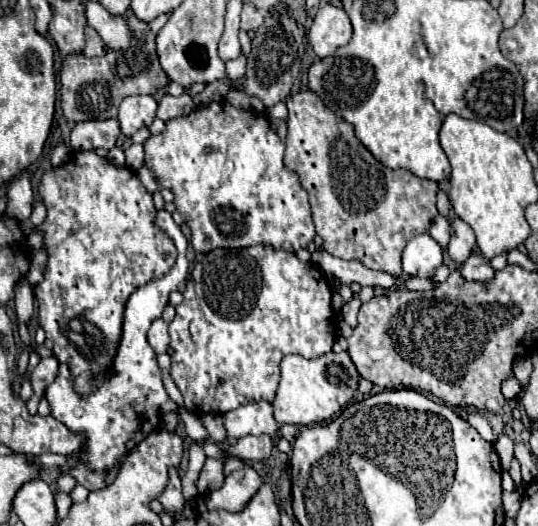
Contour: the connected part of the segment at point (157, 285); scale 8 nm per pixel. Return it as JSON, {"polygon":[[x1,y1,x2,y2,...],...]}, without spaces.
{"polygon":[[158,211,156,225,168,233,168,237,174,241,178,257,174,267,160,279,154,279,142,287,138,287,128,303,126,303,126,315,124,315,124,333,118,347,118,353,114,357,112,371,114,375,104,381,98,391,86,399,78,397,70,383,70,371,66,363,60,363,60,371,56,381,46,389,46,399,52,407,52,417,58,417,68,429,74,429,76,433,86,433,84,447,88,451,88,461,94,471,112,469,116,463,124,461,124,457,146,437,146,419,150,415,164,415,168,411,176,411,176,403,168,397,164,385,162,385,162,373,156,361,156,353,146,341,146,333,154,319,162,317,162,311,168,303,168,295,172,291,184,291,190,275,190,263,186,259,186,237,182,235,180,227,174,223,172,215,168,211]]}

